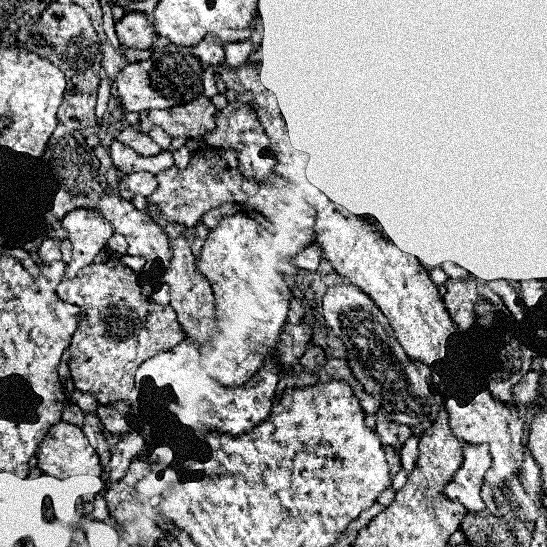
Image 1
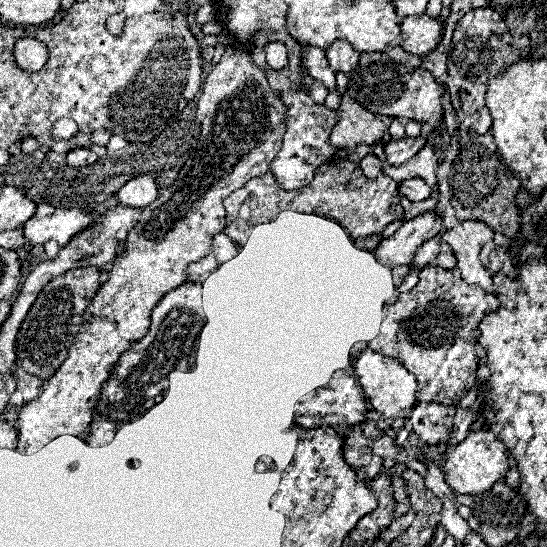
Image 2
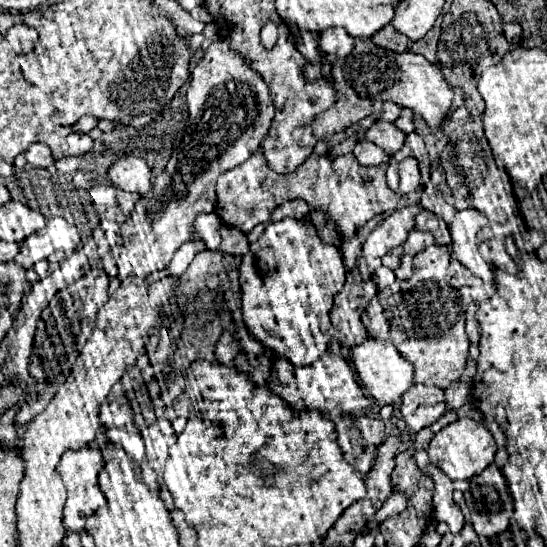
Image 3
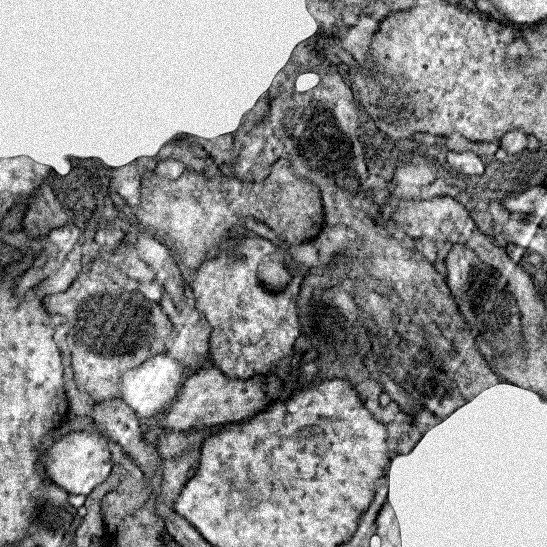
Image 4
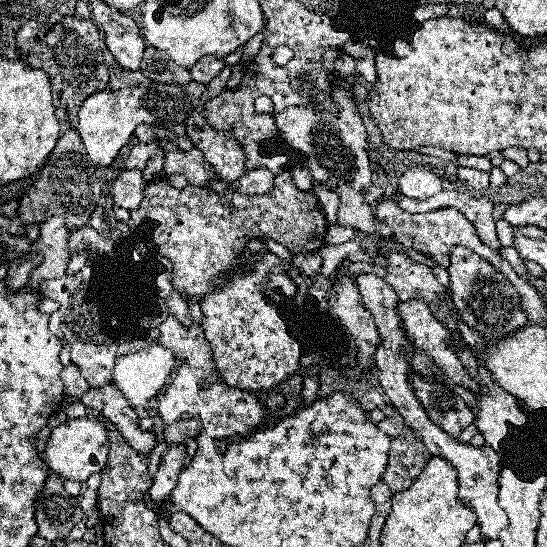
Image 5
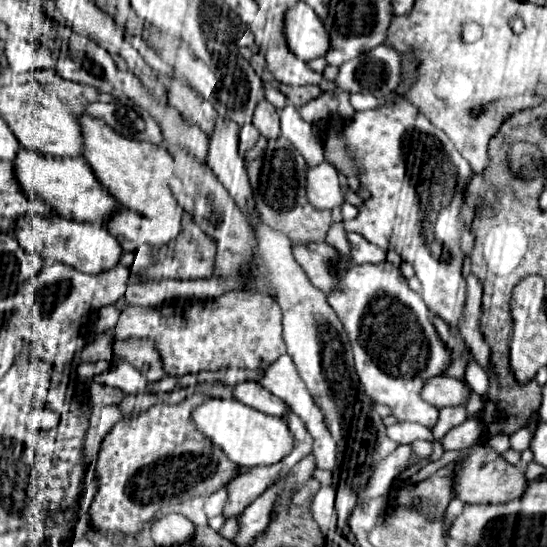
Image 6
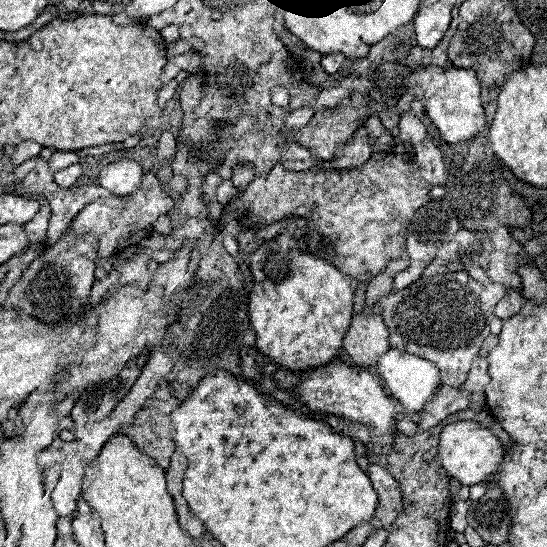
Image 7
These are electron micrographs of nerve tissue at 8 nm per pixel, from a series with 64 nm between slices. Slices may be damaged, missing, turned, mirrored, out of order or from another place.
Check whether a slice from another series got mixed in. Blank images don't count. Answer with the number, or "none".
6

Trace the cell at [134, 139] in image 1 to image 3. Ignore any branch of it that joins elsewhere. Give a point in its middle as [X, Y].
[383, 134]

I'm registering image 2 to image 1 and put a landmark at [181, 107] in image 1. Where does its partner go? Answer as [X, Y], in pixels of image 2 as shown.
[368, 113]

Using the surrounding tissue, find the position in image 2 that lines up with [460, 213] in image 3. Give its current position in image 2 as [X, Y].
[468, 228]

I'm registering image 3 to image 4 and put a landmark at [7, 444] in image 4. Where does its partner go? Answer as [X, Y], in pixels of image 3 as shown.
[531, 429]

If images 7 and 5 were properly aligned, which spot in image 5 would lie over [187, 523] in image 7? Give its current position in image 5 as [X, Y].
[370, 545]

